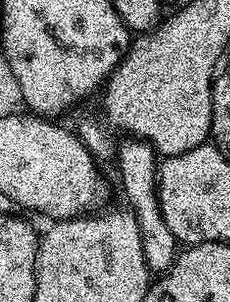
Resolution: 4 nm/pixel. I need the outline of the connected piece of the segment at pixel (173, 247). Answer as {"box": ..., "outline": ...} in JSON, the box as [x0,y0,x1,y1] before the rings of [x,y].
{"box":[118,139,178,275],"outline":[[[124,139],[118,145],[118,157],[120,153],[120,185],[124,188],[123,204],[134,215],[134,219],[140,228],[140,238],[142,239],[142,251],[144,252],[144,261],[153,274],[163,275],[176,262],[178,252],[178,242],[173,233],[166,227],[166,221],[160,211],[160,201],[158,198],[158,154],[147,141],[139,139]]]}

